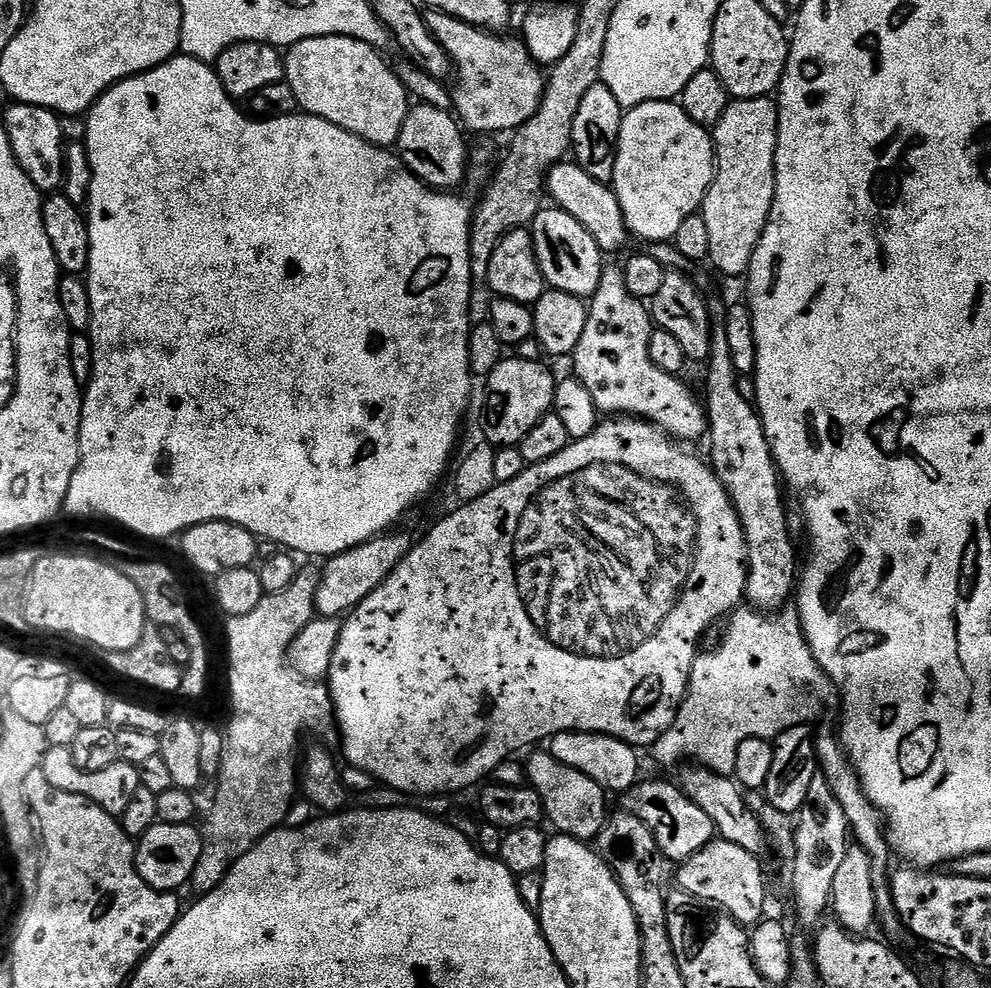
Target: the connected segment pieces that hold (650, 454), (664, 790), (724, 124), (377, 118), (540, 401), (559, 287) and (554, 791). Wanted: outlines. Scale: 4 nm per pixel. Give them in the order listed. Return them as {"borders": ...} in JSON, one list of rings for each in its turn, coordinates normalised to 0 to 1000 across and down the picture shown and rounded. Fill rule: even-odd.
{"borders":[[[[645,423],[610,424],[602,429],[599,439],[586,445],[576,446],[573,453],[567,455],[567,460],[559,460],[559,464],[545,468],[539,474],[530,473],[529,478],[523,480],[523,484],[519,484],[519,488],[502,490],[493,498],[486,500],[486,504],[473,510],[460,512],[460,515],[453,522],[446,523],[425,547],[421,546],[417,550],[416,556],[410,561],[410,565],[406,565],[406,569],[402,569],[402,573],[396,578],[394,585],[390,585],[390,589],[385,589],[385,593],[381,593],[381,597],[377,597],[377,601],[373,601],[373,605],[369,605],[361,614],[355,616],[350,622],[349,629],[344,633],[342,652],[330,682],[329,691],[331,699],[335,702],[337,729],[343,732],[343,741],[347,744],[347,765],[351,768],[350,772],[354,776],[369,779],[369,783],[373,783],[388,798],[411,802],[416,808],[427,808],[429,806],[461,804],[460,802],[468,802],[471,798],[478,797],[483,789],[489,788],[488,790],[491,790],[505,772],[516,770],[521,765],[520,761],[525,761],[532,753],[541,753],[544,749],[556,750],[557,746],[563,744],[564,741],[606,741],[613,745],[630,749],[639,755],[661,753],[666,742],[671,741],[680,731],[686,713],[690,709],[690,703],[694,700],[694,687],[698,681],[698,672],[702,668],[704,657],[707,655],[707,653],[705,654],[706,647],[713,642],[714,635],[726,623],[732,622],[731,624],[734,624],[752,610],[755,597],[755,554],[747,525],[743,519],[743,513],[739,511],[739,506],[735,503],[735,498],[729,492],[726,483],[719,477],[717,469],[711,463],[709,466],[708,463],[701,462],[694,453],[697,452],[693,448],[679,445],[673,437],[663,433],[660,429],[655,429],[653,425]],[[585,498],[599,498],[599,512],[603,506],[607,506],[607,510],[620,512],[620,514],[628,516],[630,520],[634,520],[642,530],[632,530],[630,536],[626,530],[626,536],[601,536],[597,540],[597,532],[585,532]],[[636,532],[648,534],[648,540],[644,540],[644,545],[642,545],[644,549],[640,549],[640,540],[636,540]]],[[[647,788],[639,798],[629,803],[629,817],[640,824],[662,846],[666,857],[666,865],[674,872],[685,872],[696,868],[696,864],[704,864],[708,856],[724,849],[723,833],[705,818],[677,788],[653,789]]],[[[774,97],[756,101],[740,100],[733,115],[720,131],[723,152],[723,179],[718,181],[716,192],[710,201],[708,217],[716,236],[716,257],[714,263],[731,279],[750,280],[759,268],[761,253],[766,249],[769,237],[783,199],[783,133],[787,122],[787,110],[782,100]]],[[[322,36],[301,43],[290,50],[287,75],[289,83],[297,91],[297,99],[301,99],[303,109],[310,116],[337,123],[337,128],[369,144],[395,151],[406,136],[406,123],[410,123],[414,108],[414,95],[404,82],[401,70],[395,69],[383,57],[386,56],[375,46],[352,36]]],[[[510,362],[505,365],[505,369],[490,382],[492,389],[492,398],[488,401],[488,430],[486,436],[488,442],[495,449],[502,451],[523,451],[527,447],[527,443],[531,443],[531,439],[535,439],[535,435],[539,435],[539,431],[543,431],[543,427],[552,417],[558,416],[557,404],[561,398],[562,382],[557,382],[555,378],[549,373],[548,367],[540,368],[539,366],[531,366],[524,362]]],[[[550,209],[545,212],[544,217],[537,223],[535,234],[537,244],[541,250],[541,260],[549,278],[550,288],[562,296],[579,298],[586,302],[596,302],[603,294],[603,285],[610,282],[609,263],[612,263],[612,259],[610,256],[606,255],[603,245],[599,245],[599,241],[587,229],[587,225],[583,225],[579,220],[571,217],[565,211]]],[[[553,759],[539,762],[531,770],[531,780],[532,793],[543,803],[549,814],[552,833],[557,833],[566,846],[578,846],[580,850],[590,852],[600,851],[616,825],[615,803],[603,796],[599,787],[591,787],[587,779],[579,779],[563,771],[563,767],[559,767]]]]}

